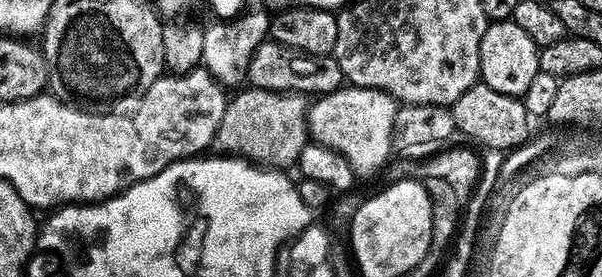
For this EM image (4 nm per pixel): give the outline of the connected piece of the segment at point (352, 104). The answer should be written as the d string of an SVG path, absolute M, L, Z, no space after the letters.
M344 85L333 93L318 96L307 108L307 134L345 157L360 180L381 172L392 158L393 121L400 104L384 91Z

